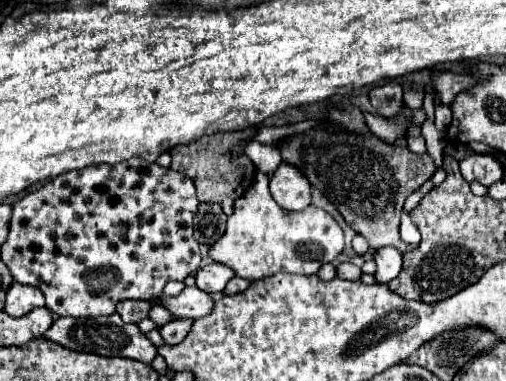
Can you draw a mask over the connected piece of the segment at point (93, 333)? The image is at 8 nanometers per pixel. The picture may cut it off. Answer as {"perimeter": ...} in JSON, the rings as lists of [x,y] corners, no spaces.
{"perimeter":[[[120,314],[112,316],[98,316],[98,318],[58,318],[50,326],[50,330],[44,334],[46,340],[56,342],[60,346],[66,346],[70,350],[78,352],[92,352],[100,356],[124,356],[124,358],[134,358],[144,364],[152,364],[154,356],[158,354],[158,346],[154,346],[144,332],[136,324],[126,324],[122,322]]]}

